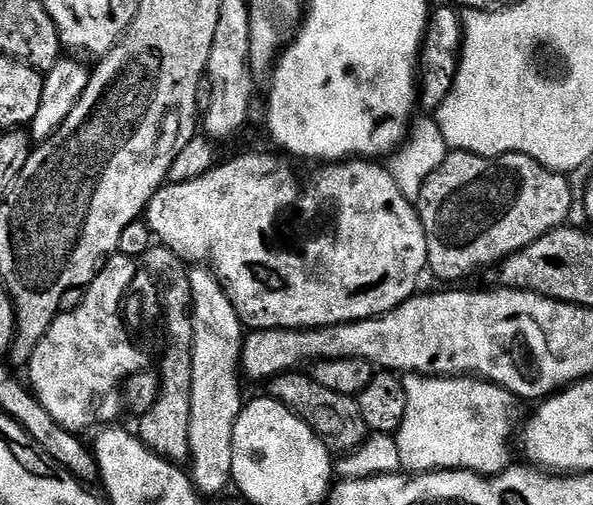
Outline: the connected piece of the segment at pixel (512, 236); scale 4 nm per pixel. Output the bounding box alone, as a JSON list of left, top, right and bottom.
[417,150,571,279]

